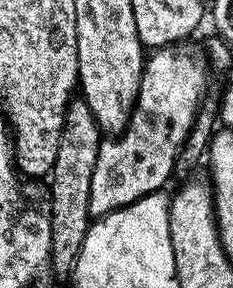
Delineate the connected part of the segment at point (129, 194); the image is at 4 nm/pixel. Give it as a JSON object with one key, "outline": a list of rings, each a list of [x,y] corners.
{"outline":[[[192,43],[165,45],[145,60],[136,106],[132,108],[128,126],[123,133],[111,139],[101,140],[98,163],[94,163],[94,179],[90,179],[90,211],[93,218],[105,217],[108,213],[118,211],[146,195],[161,192],[165,188],[163,185],[167,183],[168,176],[173,176],[180,149],[192,130],[196,112],[205,100],[204,92],[208,89],[208,73],[210,74],[205,54],[201,50],[199,53],[194,46],[188,44]]]}

